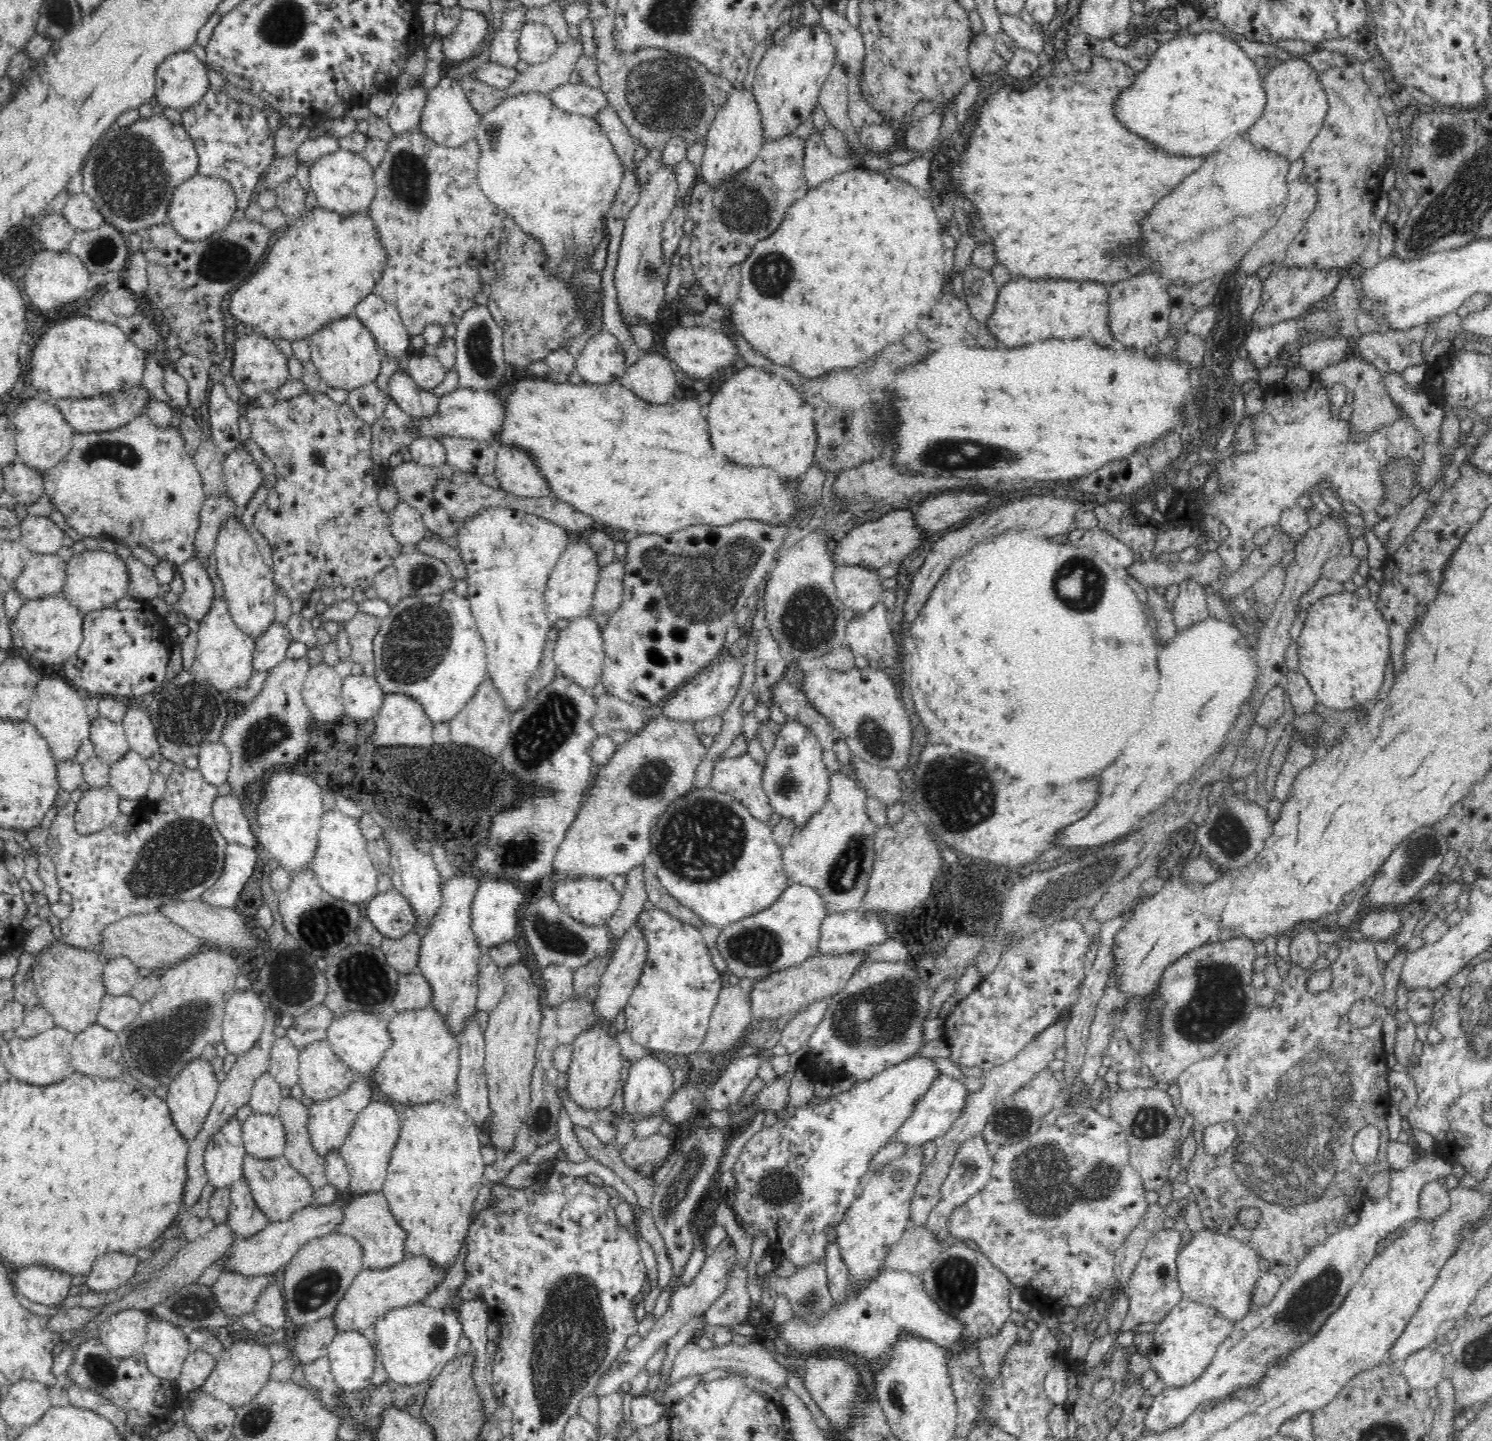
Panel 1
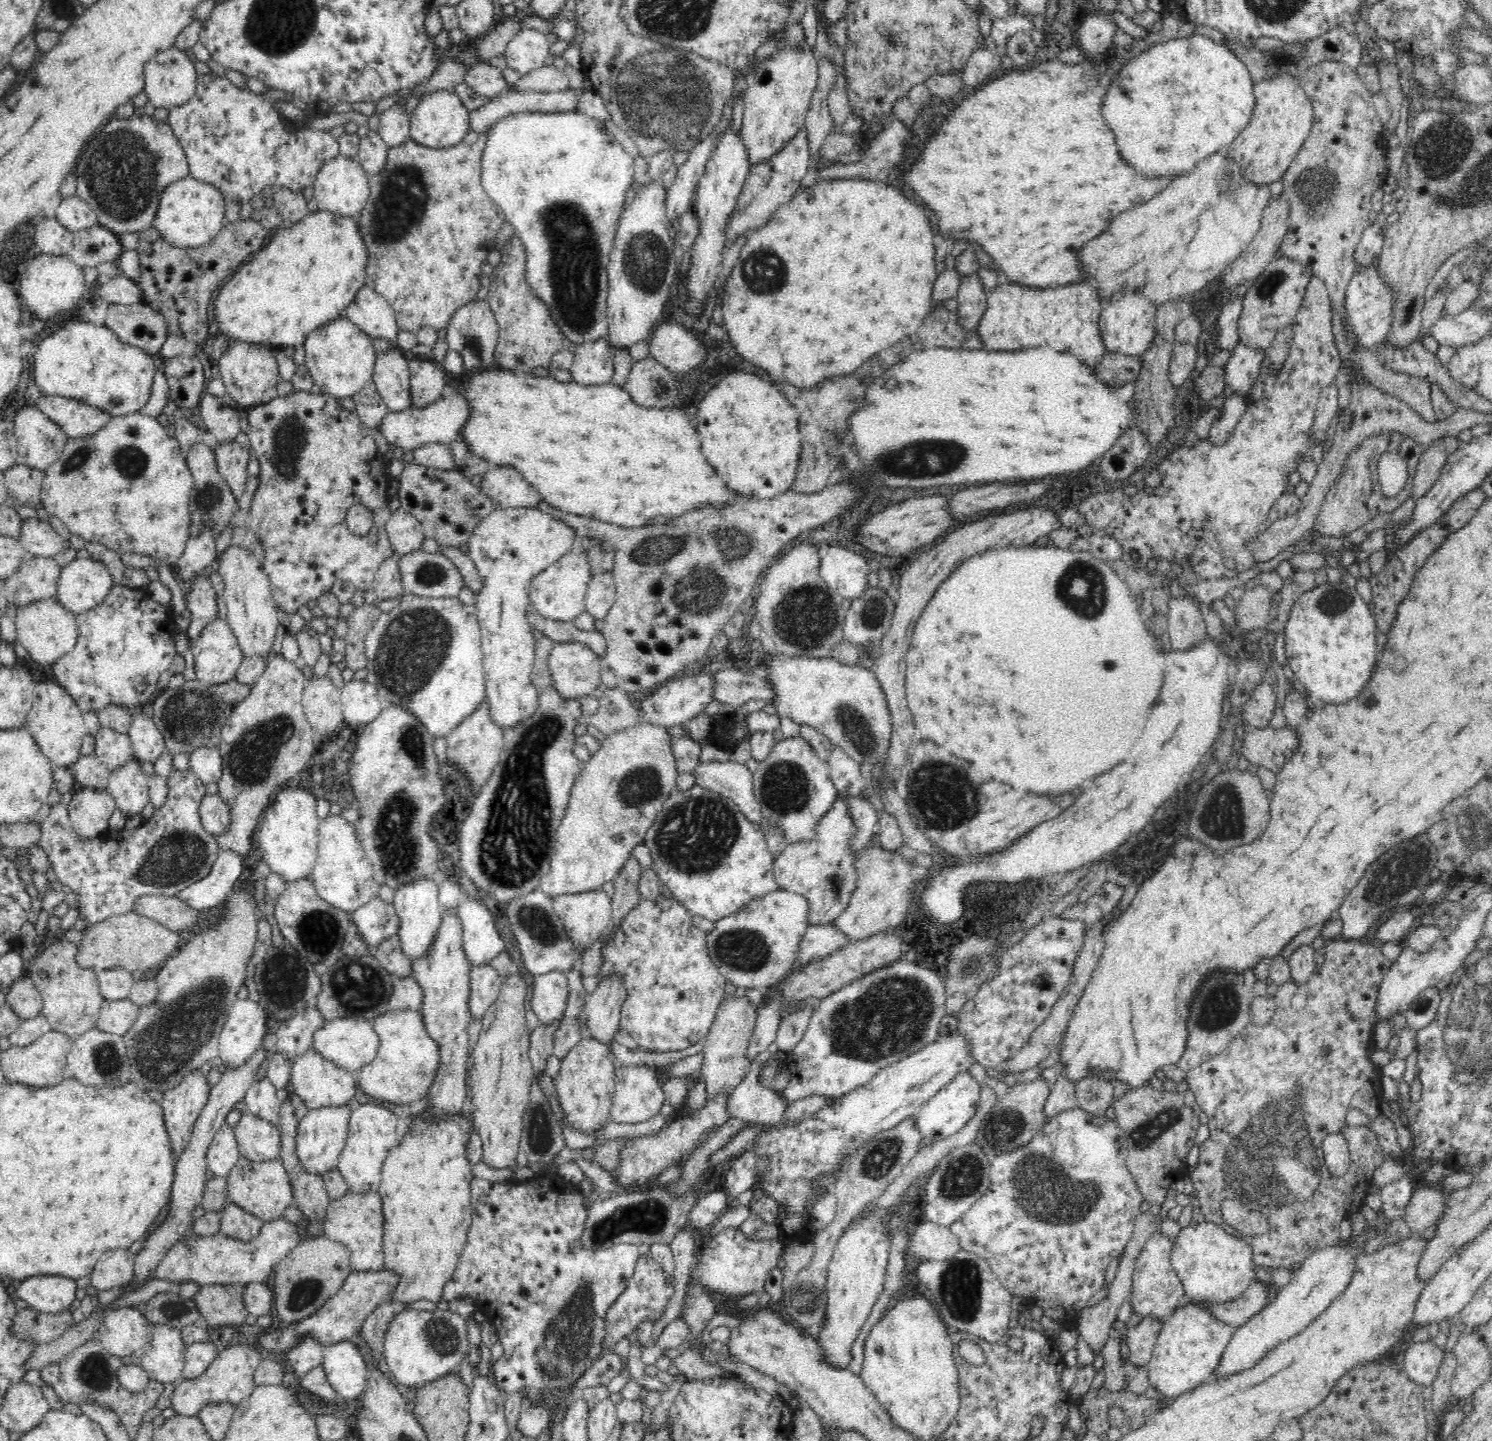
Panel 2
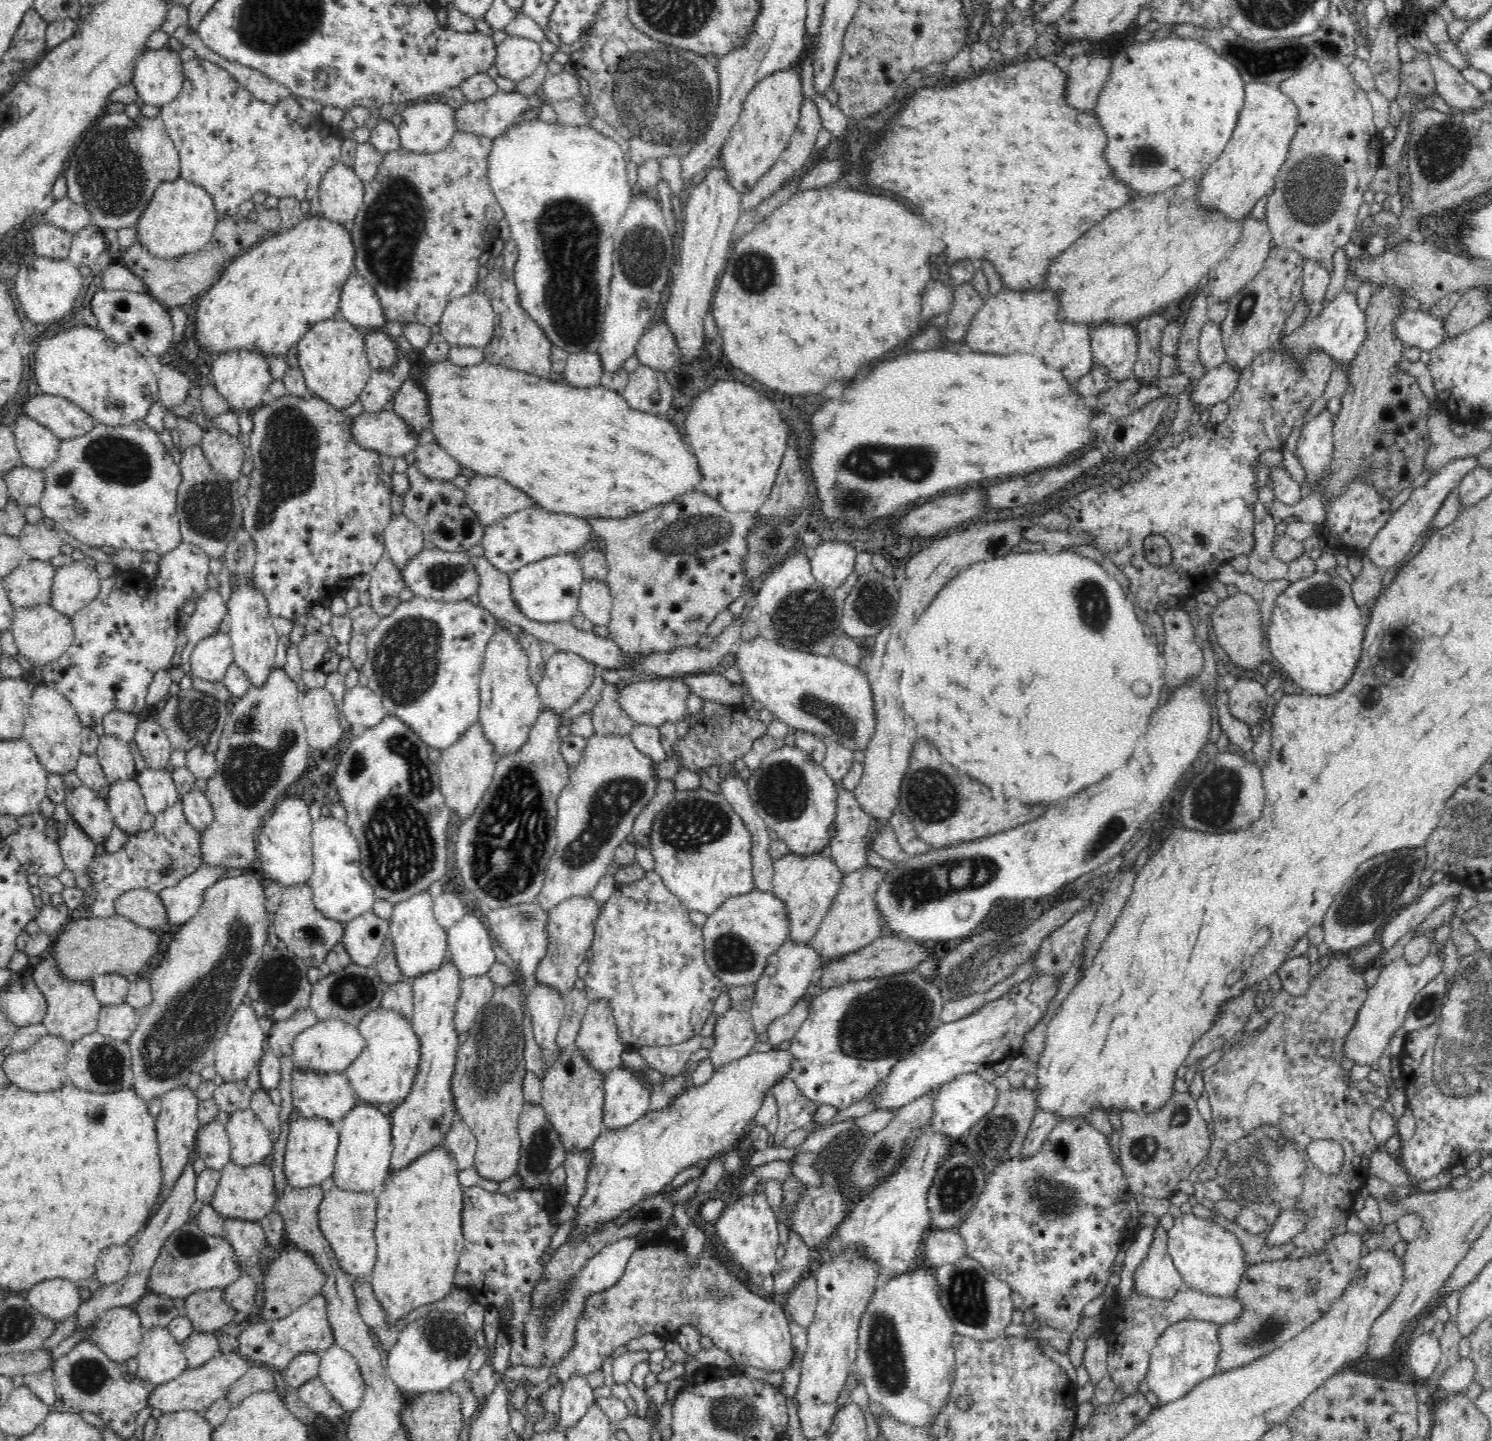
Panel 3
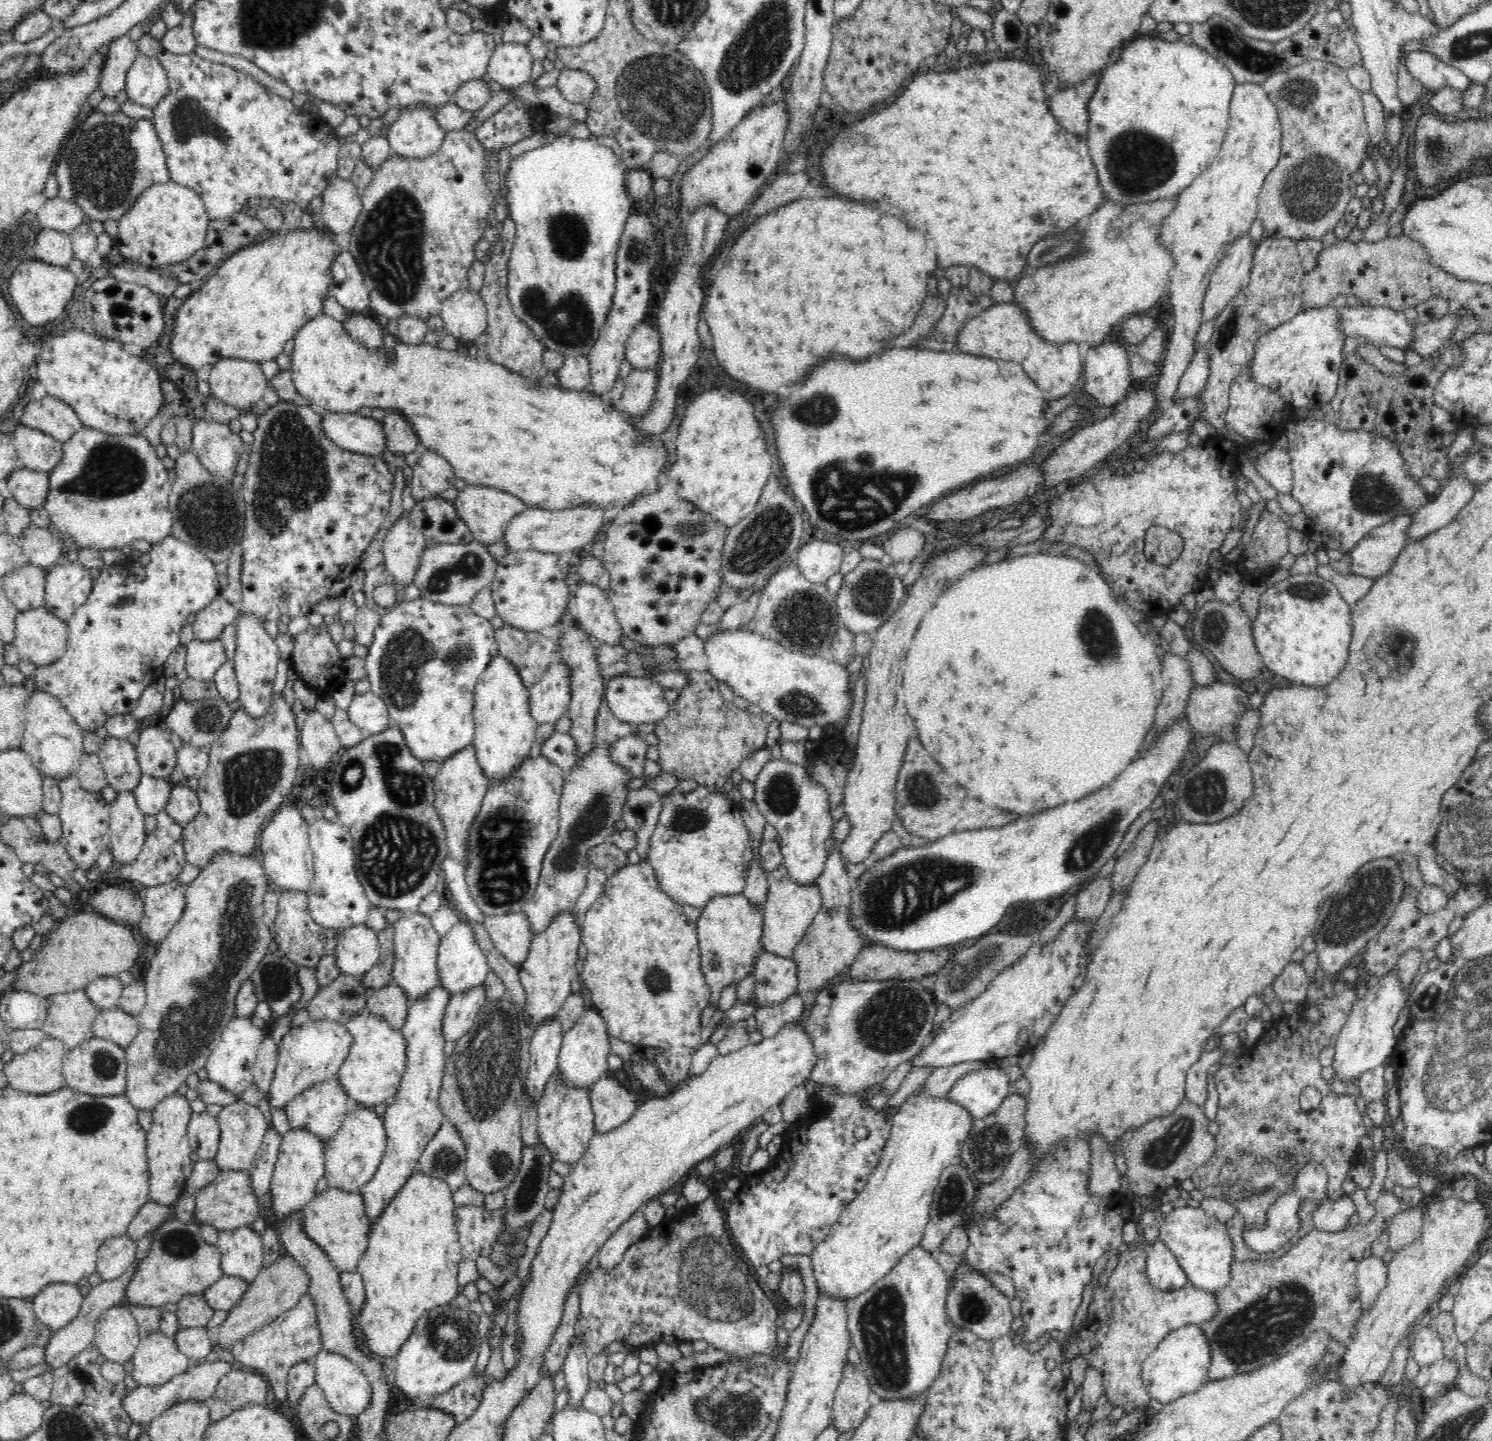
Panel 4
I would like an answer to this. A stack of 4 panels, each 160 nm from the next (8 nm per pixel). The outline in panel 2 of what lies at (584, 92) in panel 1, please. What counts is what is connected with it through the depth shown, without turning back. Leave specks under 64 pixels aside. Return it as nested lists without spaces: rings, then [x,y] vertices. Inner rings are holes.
[[[573,89],[556,92],[509,90],[490,97],[486,104],[470,113],[470,129],[487,134],[487,130],[500,120],[517,112],[566,112],[575,111],[579,94]]]

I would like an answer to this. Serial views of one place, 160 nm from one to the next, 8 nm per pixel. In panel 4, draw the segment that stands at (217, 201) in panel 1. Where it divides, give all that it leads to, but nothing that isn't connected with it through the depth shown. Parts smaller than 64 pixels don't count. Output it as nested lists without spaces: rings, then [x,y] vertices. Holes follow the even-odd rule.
[[[172,180],[149,186],[117,221],[125,266],[154,269],[187,260],[205,248],[209,221],[200,195],[187,186]]]

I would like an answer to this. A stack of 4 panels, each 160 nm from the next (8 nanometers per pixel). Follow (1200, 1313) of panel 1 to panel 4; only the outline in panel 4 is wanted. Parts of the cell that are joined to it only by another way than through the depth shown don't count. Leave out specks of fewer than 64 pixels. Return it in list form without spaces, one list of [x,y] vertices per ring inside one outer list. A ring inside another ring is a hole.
[[[1188,1325],[1166,1334],[1164,1340],[1150,1352],[1148,1358],[1142,1363],[1141,1377],[1151,1398],[1167,1405],[1182,1398],[1185,1394],[1196,1392],[1207,1381],[1210,1360],[1210,1344],[1208,1338],[1203,1334],[1201,1326]]]

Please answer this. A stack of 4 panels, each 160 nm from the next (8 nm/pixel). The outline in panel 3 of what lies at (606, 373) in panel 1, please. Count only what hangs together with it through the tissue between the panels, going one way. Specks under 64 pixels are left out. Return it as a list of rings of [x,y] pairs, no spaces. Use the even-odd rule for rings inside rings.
[[[597,352],[570,353],[563,381],[572,387],[594,387],[600,385],[602,375],[603,367]]]

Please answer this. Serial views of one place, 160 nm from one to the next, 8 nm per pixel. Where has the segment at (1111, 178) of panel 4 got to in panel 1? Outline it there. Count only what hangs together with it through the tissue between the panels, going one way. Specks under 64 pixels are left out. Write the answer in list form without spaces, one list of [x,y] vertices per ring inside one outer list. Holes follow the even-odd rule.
[[[1202,31],[1192,35],[1178,34],[1168,42],[1160,43],[1148,66],[1136,72],[1132,86],[1116,96],[1114,113],[1126,128],[1166,152],[1204,156],[1216,152],[1226,138],[1248,130],[1260,118],[1265,106],[1266,91],[1255,61],[1229,37],[1216,31]]]

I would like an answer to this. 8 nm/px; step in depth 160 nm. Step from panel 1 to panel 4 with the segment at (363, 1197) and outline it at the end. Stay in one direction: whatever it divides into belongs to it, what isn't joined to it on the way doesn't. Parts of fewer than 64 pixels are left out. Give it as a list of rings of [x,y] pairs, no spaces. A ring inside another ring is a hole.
[[[330,1187],[303,1209],[303,1230],[306,1235],[326,1252],[332,1265],[340,1272],[358,1271],[362,1256],[369,1245],[371,1218],[367,1216],[363,1197],[359,1192],[345,1192]]]

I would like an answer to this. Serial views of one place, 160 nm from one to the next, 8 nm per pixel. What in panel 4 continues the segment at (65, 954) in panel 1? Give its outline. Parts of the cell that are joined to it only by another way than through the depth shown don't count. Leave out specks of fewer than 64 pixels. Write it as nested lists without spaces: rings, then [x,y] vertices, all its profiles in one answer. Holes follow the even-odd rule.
[[[85,989],[56,994],[46,1000],[48,1010],[42,1028],[46,1036],[59,1038],[68,1050],[94,1037],[93,1021],[99,1008],[90,1001]]]

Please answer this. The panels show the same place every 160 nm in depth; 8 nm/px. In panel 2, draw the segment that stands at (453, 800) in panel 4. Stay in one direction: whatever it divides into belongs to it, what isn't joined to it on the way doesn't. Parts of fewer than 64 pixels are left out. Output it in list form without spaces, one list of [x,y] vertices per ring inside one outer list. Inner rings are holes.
[[[485,698],[478,705],[478,710],[458,724],[458,727],[446,737],[448,761],[468,774],[468,780],[472,780],[472,788],[476,790],[476,794],[478,790],[482,790],[488,778],[493,774],[505,742],[503,729],[499,728],[490,717],[490,708]]]

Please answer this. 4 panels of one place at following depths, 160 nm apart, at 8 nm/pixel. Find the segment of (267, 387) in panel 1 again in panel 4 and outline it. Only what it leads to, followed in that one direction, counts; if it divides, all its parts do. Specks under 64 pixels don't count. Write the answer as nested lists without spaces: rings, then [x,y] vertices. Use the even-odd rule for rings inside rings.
[[[220,359],[208,376],[210,394],[242,411],[262,400],[269,386],[261,363],[244,359]]]

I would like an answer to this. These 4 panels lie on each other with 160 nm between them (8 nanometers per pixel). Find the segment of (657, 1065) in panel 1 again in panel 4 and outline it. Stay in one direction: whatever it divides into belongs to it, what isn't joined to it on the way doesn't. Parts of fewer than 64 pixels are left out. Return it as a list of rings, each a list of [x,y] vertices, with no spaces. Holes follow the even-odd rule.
[[[606,1074],[590,1087],[590,1104],[594,1111],[594,1132],[605,1133],[630,1120],[638,1100],[616,1078]]]

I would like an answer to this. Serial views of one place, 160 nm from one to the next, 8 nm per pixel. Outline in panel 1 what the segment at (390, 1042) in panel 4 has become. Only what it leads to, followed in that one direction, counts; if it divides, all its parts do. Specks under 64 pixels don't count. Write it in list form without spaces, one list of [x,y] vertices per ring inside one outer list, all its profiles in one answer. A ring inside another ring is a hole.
[[[431,1005],[424,1009],[411,1009],[388,1018],[392,1044],[371,1074],[378,1090],[396,1102],[408,1106],[444,1102],[457,1093],[456,1078],[460,1064],[460,1045],[457,1036],[444,1023],[444,1015]]]

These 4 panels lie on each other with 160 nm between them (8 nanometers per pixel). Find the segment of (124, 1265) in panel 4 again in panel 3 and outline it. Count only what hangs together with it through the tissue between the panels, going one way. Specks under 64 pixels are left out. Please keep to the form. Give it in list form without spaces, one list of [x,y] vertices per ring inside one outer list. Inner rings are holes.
[[[112,1244],[102,1250],[93,1278],[97,1278],[98,1282],[107,1286],[122,1280],[128,1273],[132,1251],[127,1244],[118,1246]]]

